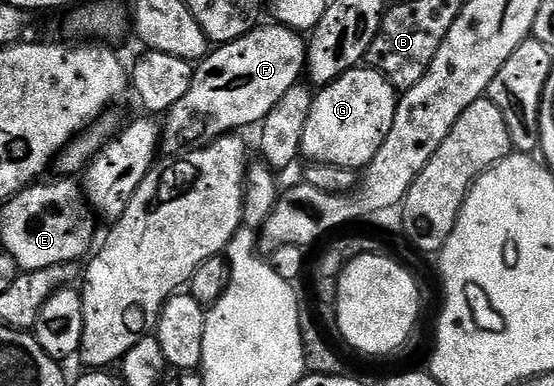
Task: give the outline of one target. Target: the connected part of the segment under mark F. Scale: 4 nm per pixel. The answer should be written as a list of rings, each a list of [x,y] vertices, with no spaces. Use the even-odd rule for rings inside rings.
[[[258,25],[239,40],[210,49],[208,56],[196,63],[187,96],[167,112],[168,133],[182,134],[193,144],[196,138],[212,140],[241,132],[244,126],[256,127],[283,100],[283,92],[302,81],[307,66],[306,39],[288,26],[268,25]],[[200,118],[205,118],[205,127],[193,126]]]

